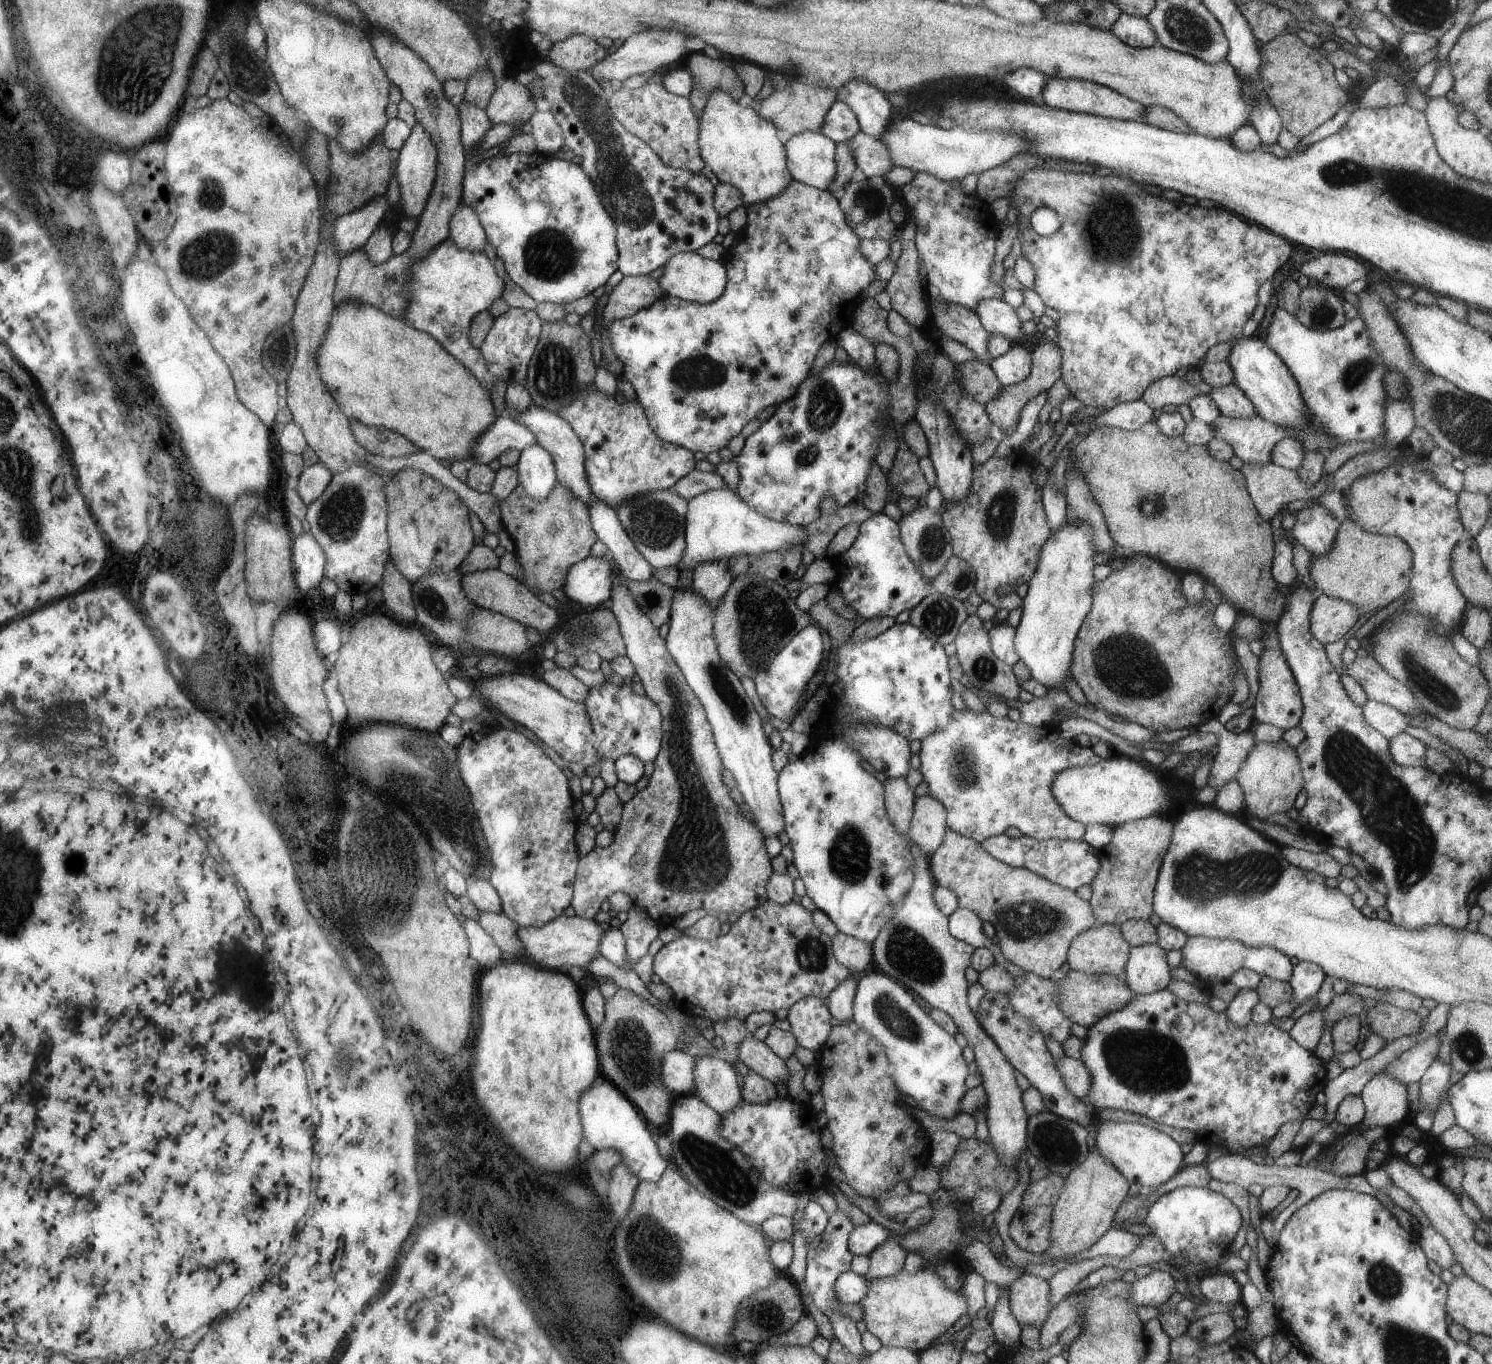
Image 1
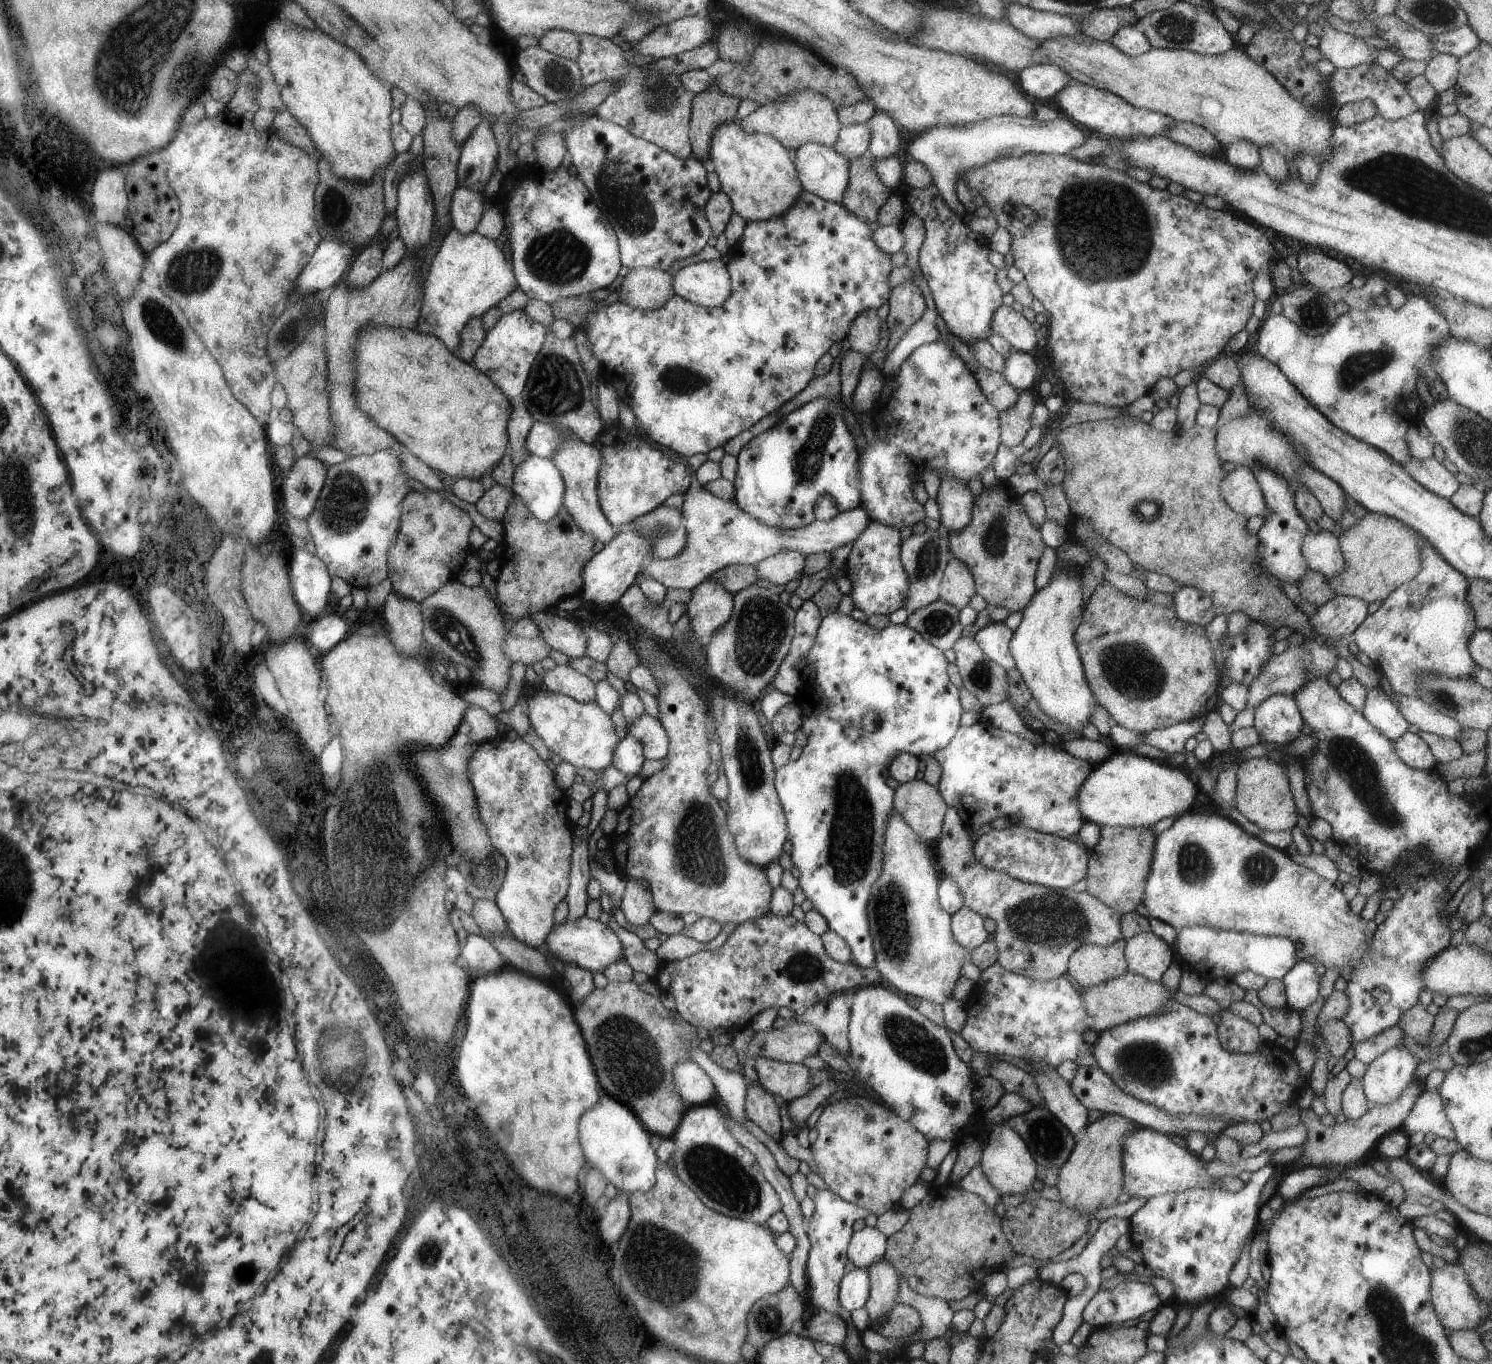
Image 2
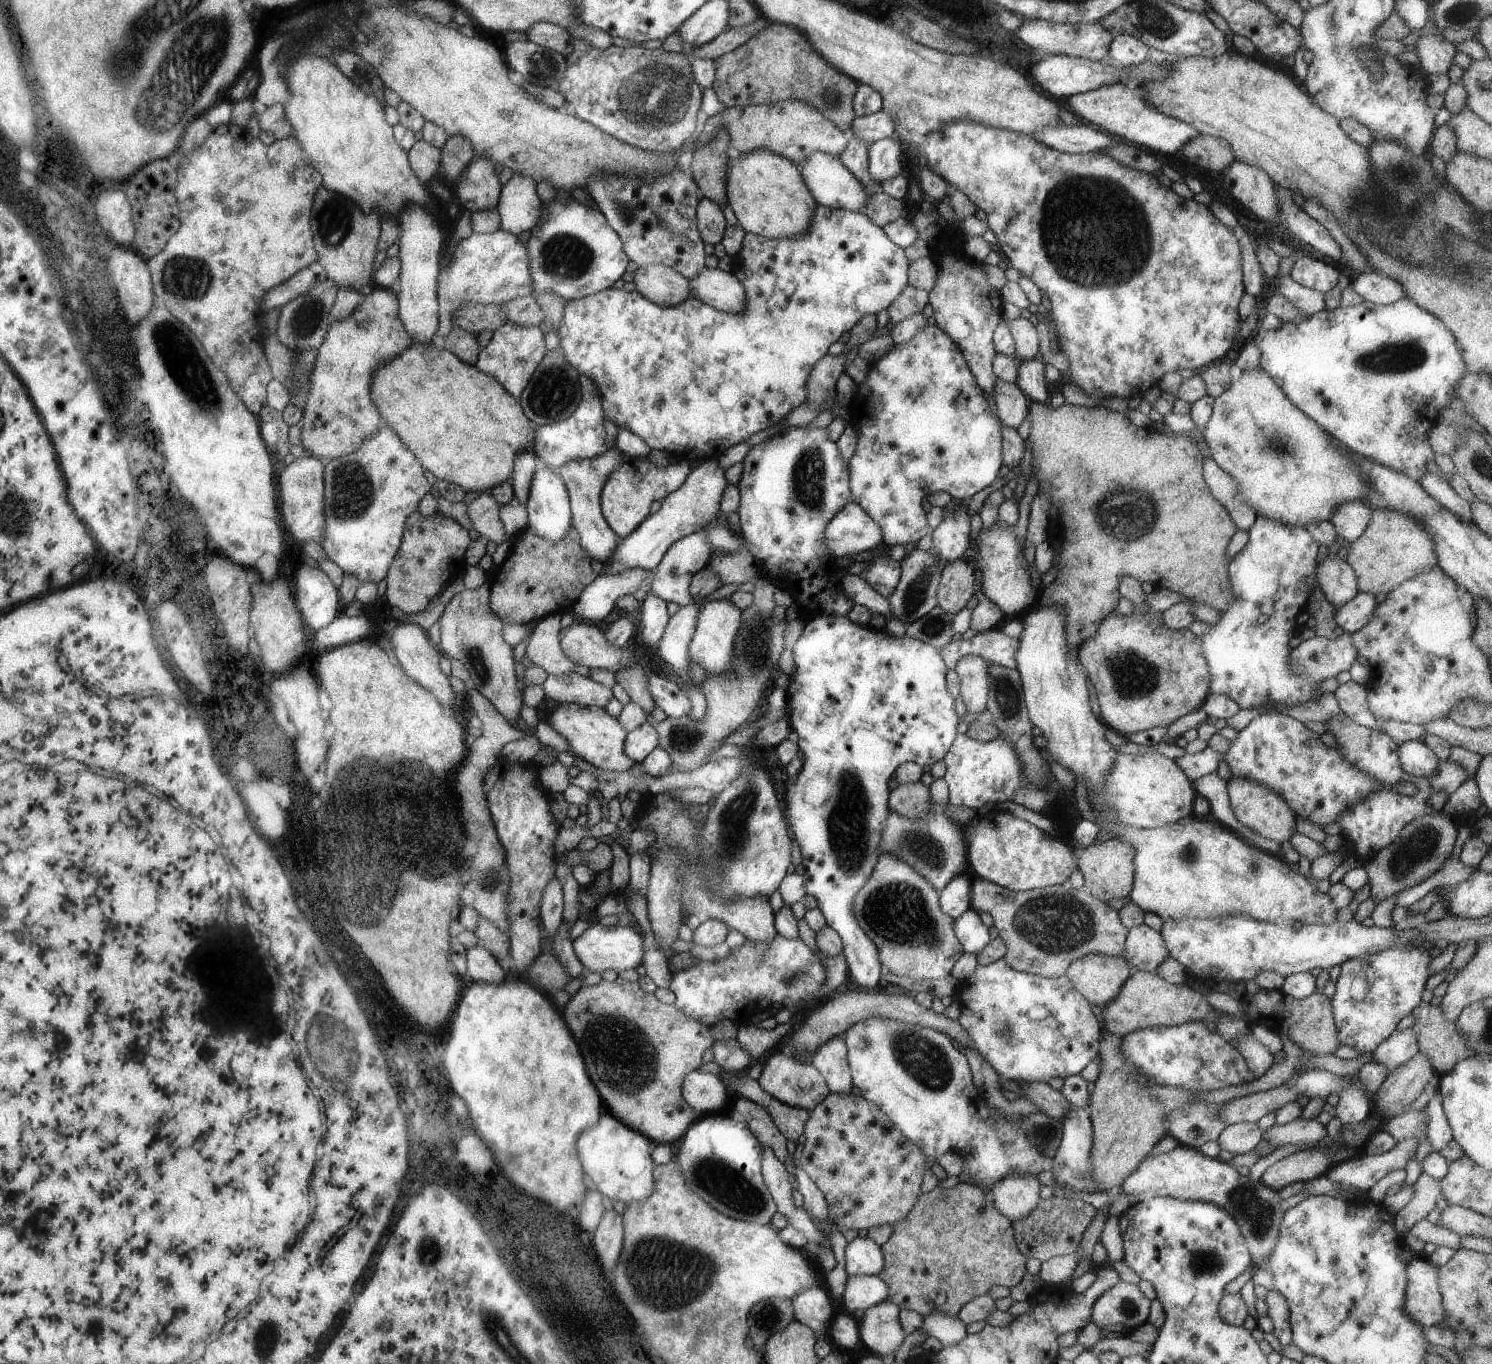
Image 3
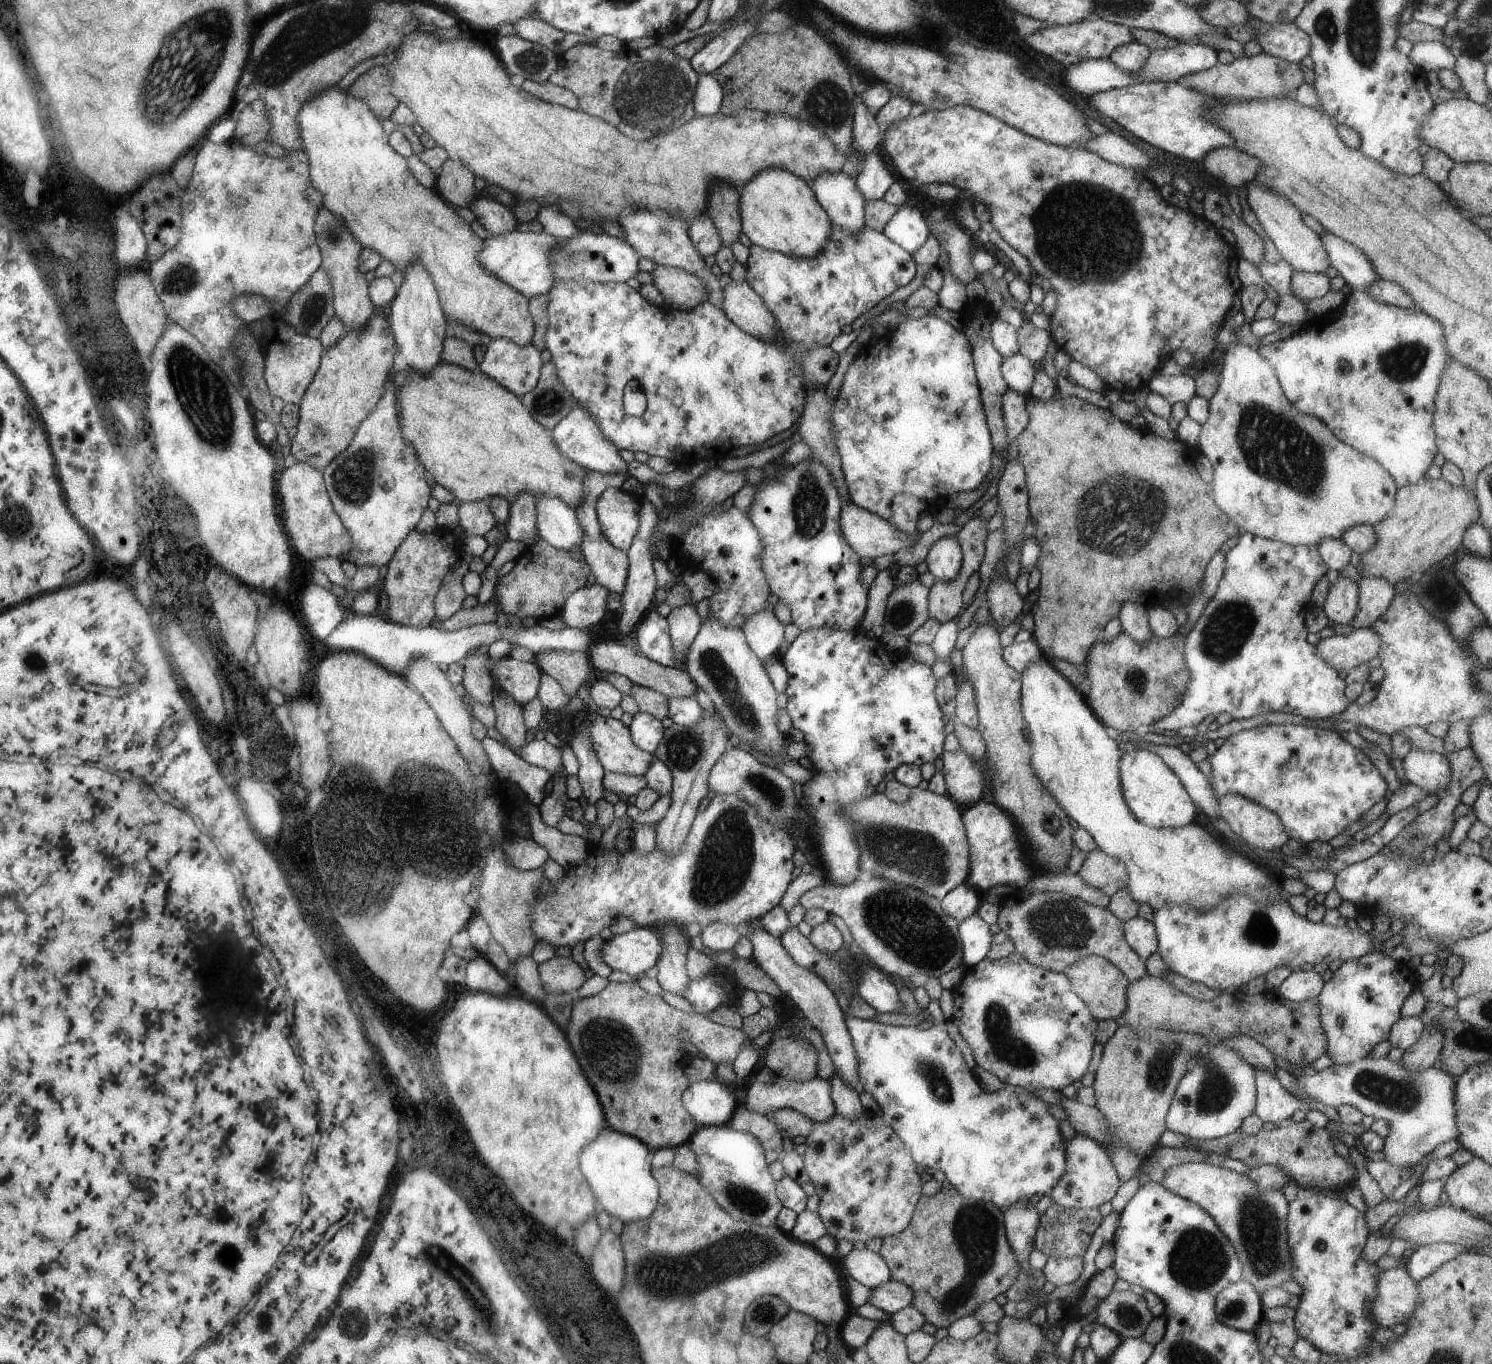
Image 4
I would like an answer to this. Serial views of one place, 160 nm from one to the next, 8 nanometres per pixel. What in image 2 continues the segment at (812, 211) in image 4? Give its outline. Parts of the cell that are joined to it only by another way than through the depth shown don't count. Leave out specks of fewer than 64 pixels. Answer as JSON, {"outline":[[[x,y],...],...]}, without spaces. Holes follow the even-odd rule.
{"outline":[[[739,120],[728,121],[716,127],[711,138],[708,158],[700,161],[707,169],[718,174],[721,190],[730,197],[733,210],[741,214],[747,222],[779,217],[798,201],[799,194],[804,191],[799,181],[798,171],[795,169],[794,151],[785,147],[772,135],[747,133]]]}

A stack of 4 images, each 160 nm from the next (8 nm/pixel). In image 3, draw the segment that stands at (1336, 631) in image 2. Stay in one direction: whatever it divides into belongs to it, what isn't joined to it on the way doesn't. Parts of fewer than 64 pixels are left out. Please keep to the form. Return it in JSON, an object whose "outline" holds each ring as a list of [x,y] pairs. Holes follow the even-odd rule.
{"outline":[[[1359,592],[1351,601],[1336,608],[1334,620],[1345,633],[1355,633],[1360,630],[1374,614],[1377,603],[1375,596]]]}

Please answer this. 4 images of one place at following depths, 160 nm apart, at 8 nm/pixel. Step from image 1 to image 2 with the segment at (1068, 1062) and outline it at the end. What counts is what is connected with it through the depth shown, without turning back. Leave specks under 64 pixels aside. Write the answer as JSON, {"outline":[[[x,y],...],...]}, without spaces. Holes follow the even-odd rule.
{"outline":[[[1079,1066],[1073,1076],[1072,1089],[1076,1098],[1088,1109],[1098,1110],[1104,1115],[1118,1115],[1140,1127],[1148,1127],[1170,1136],[1178,1135],[1182,1130],[1201,1131],[1202,1133],[1220,1134],[1221,1130],[1228,1126],[1227,1123],[1216,1121],[1211,1118],[1198,1117],[1197,1115],[1173,1115],[1165,1110],[1157,1109],[1155,1106],[1146,1104],[1118,1088],[1114,1081],[1100,1067]]]}

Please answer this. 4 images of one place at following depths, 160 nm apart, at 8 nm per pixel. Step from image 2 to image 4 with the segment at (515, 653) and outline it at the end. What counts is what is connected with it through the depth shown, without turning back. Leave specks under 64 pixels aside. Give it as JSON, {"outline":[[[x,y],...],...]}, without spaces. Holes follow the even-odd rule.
{"outline":[[[549,650],[534,654],[534,661],[540,668],[557,680],[569,696],[569,700],[578,692],[578,688],[593,674],[588,654],[584,651]]]}

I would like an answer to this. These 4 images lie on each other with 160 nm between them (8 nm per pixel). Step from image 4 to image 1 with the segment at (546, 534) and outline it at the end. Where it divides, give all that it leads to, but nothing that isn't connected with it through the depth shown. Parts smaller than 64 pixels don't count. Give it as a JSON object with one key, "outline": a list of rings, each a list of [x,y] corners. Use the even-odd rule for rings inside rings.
{"outline":[[[538,443],[521,450],[516,464],[519,484],[535,499],[543,499],[558,482],[552,455]]]}

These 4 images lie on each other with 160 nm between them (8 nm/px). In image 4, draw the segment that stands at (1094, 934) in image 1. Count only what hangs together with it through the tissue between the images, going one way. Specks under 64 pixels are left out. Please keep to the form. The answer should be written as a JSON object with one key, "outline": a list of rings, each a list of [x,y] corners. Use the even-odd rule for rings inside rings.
{"outline":[[[1088,955],[1073,962],[1064,973],[1074,992],[1085,1002],[1098,1021],[1118,1021],[1127,1005],[1126,991],[1130,981],[1117,966],[1100,955]]]}

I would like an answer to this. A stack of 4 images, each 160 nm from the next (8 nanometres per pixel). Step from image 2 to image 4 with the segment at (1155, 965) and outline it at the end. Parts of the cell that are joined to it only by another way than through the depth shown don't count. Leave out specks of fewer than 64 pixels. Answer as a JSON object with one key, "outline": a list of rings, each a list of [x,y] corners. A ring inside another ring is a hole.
{"outline":[[[1136,916],[1123,923],[1122,927],[1126,942],[1142,962],[1158,950],[1157,932],[1153,922]]]}

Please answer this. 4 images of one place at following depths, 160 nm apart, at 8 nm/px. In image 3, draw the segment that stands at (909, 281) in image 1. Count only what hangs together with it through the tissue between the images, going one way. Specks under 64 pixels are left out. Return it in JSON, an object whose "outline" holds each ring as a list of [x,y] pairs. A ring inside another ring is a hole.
{"outline":[[[910,284],[906,285],[906,288],[900,292],[888,308],[888,325],[885,328],[877,328],[874,336],[878,337],[890,334],[894,325],[905,318],[910,318],[912,315],[918,314],[918,312],[922,313],[923,308],[928,303],[929,292],[927,290],[916,288]]]}

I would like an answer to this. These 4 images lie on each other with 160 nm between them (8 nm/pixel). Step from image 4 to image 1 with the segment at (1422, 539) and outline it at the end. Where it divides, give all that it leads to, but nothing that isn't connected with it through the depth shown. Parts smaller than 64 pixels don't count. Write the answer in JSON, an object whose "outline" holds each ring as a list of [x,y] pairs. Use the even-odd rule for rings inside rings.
{"outline":[[[1346,518],[1333,547],[1325,555],[1311,554],[1309,573],[1319,594],[1353,604],[1362,616],[1381,610],[1408,591],[1412,563],[1410,547],[1399,536],[1366,532]]]}

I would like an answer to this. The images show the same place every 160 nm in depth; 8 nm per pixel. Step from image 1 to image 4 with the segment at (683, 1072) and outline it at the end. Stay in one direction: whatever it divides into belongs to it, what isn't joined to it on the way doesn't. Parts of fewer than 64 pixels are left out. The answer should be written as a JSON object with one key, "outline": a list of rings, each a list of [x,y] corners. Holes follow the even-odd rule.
{"outline":[[[716,1079],[692,1082],[683,1094],[683,1102],[700,1127],[726,1125],[735,1114],[736,1100]]]}

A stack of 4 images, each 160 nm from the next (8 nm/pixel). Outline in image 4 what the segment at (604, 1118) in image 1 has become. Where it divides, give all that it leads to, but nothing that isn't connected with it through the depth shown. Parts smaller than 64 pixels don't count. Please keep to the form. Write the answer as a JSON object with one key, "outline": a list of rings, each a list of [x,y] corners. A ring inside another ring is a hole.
{"outline":[[[612,1129],[600,1134],[594,1142],[588,1142],[580,1156],[580,1166],[584,1166],[588,1182],[592,1182],[596,1194],[600,1194],[602,1210],[612,1218],[623,1220],[624,1224],[650,1217],[659,1204],[659,1181],[648,1162],[648,1152],[649,1146],[639,1138]]]}

